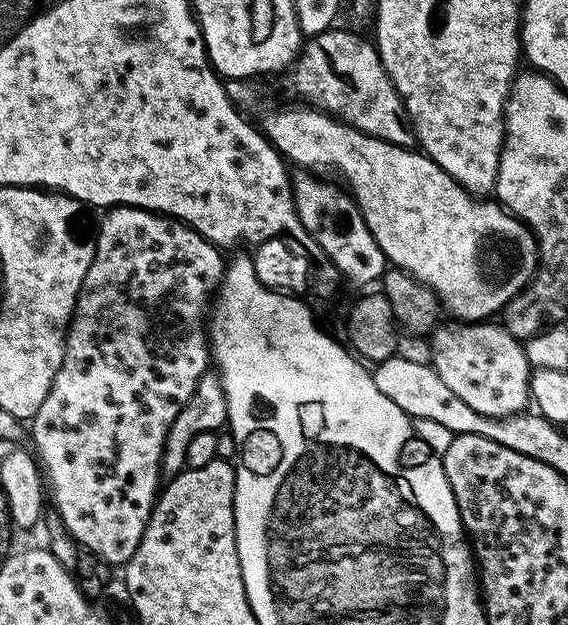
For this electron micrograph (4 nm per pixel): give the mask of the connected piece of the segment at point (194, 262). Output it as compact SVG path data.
M116 205L105 210L106 217L96 229L98 242L92 259L92 267L88 267L84 292L80 298L80 312L76 324L71 328L66 343L66 354L62 366L56 371L52 387L40 403L38 413L32 418L34 425L33 452L44 474L48 486L48 497L54 500L54 509L58 512L61 528L69 533L74 542L87 554L93 555L107 566L125 566L127 561L136 555L136 547L140 547L140 539L150 521L150 515L158 500L160 492L160 470L162 468L162 452L166 450L168 431L172 423L176 423L176 415L192 399L192 391L196 391L196 383L212 365L212 333L206 330L206 316L210 313L210 296L219 292L224 272L223 254L217 245L206 241L191 225L176 221L160 213L151 213L148 209L137 209L131 205Z

